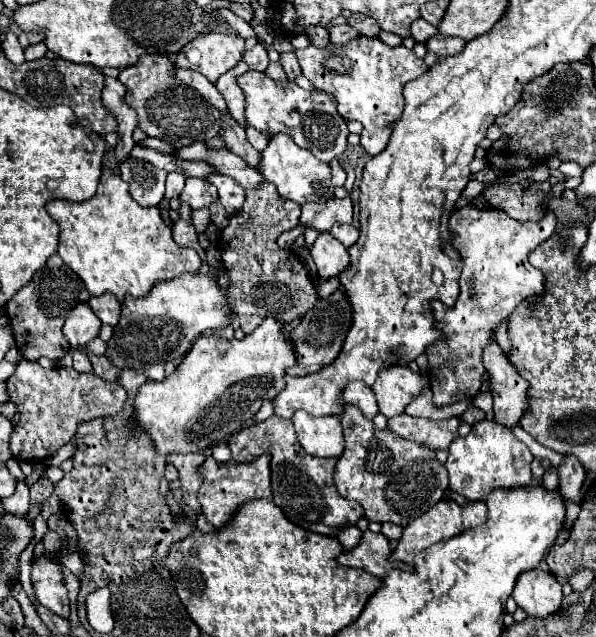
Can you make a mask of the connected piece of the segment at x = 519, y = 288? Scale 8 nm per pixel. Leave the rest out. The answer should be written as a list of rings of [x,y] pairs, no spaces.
[[[559,180],[551,186],[549,198],[543,200],[543,218],[539,222],[519,222],[507,216],[497,208],[477,208],[465,206],[451,214],[449,228],[453,230],[453,246],[463,256],[463,272],[459,278],[461,294],[453,308],[447,308],[441,302],[433,302],[433,316],[437,328],[443,332],[445,340],[427,348],[429,358],[429,380],[433,390],[433,402],[437,406],[454,404],[461,398],[473,398],[483,382],[483,348],[495,340],[495,330],[503,320],[509,320],[513,310],[531,298],[539,298],[545,288],[545,276],[539,268],[531,266],[527,256],[543,240],[547,240],[555,226],[557,218],[549,212],[549,200],[563,198],[565,182]]]

